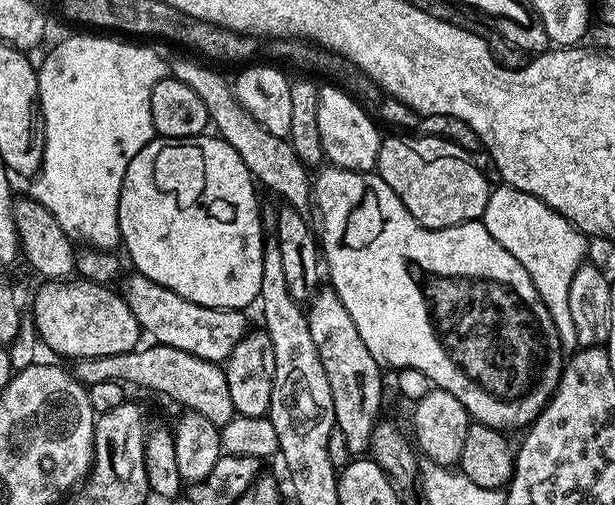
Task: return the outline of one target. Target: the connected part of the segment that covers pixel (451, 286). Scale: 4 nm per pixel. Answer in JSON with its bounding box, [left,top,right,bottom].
[313,166,565,430]

